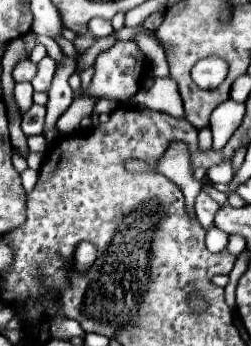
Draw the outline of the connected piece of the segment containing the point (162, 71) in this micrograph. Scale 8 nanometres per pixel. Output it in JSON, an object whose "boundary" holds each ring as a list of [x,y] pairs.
{"boundary":[[[137,33],[133,37],[133,41],[141,47],[145,47],[143,55],[147,57],[149,61],[149,67],[151,67],[151,73],[155,77],[169,77],[169,65],[167,65],[167,59],[165,59],[165,51],[161,47],[161,43],[157,43],[157,39],[153,39],[153,35],[149,33]]]}

